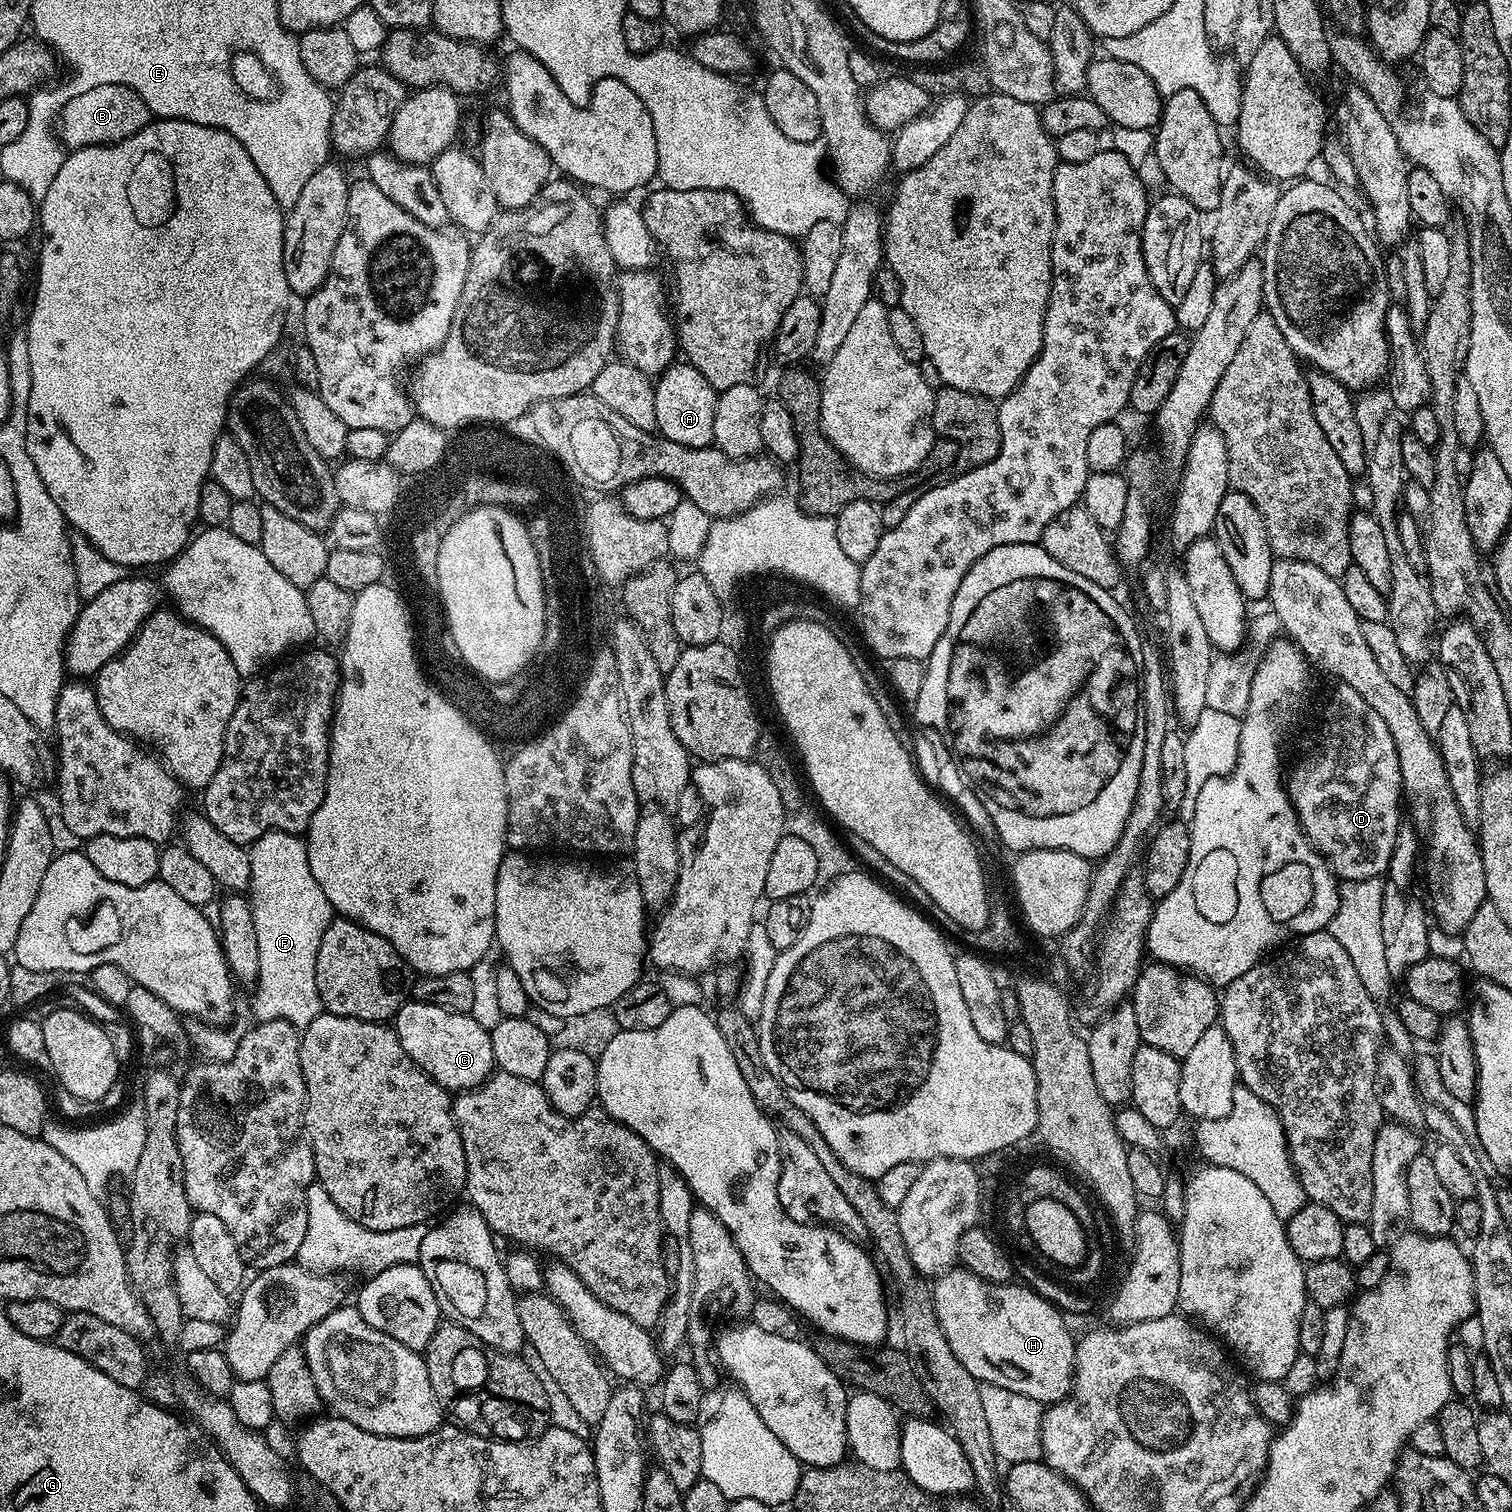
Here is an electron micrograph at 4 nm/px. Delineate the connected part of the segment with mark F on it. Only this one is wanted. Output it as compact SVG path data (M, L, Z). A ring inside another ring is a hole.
M268 832L251 845L250 903L258 930L258 978L252 1012L257 1021L285 1020L303 1030L322 1011L316 985L318 946L334 912L310 874L307 843L290 832Z

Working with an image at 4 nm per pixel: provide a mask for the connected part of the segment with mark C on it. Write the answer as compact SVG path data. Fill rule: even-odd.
M409 998L396 1011L394 1031L398 1042L402 1042L402 1050L406 1050L413 1062L449 1093L479 1088L494 1071L496 1059L491 1031L478 1026L469 1013L442 1010L442 1006L430 1006Z

